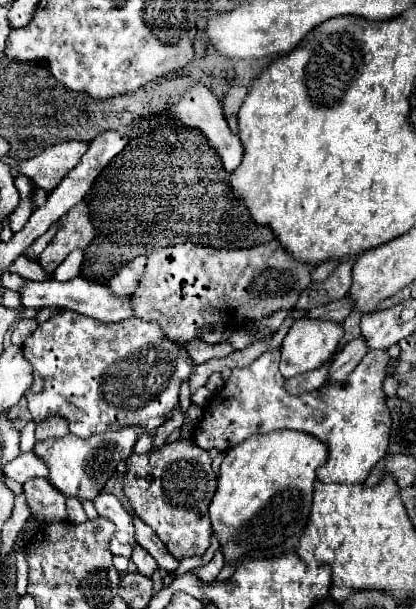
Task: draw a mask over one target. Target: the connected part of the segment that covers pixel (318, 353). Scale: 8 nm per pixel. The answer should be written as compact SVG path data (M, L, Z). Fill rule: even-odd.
M296 319L296 323L290 327L288 335L282 341L282 361L280 361L280 373L288 379L312 369L322 367L336 351L344 331L340 325L332 321L318 321L318 319Z

